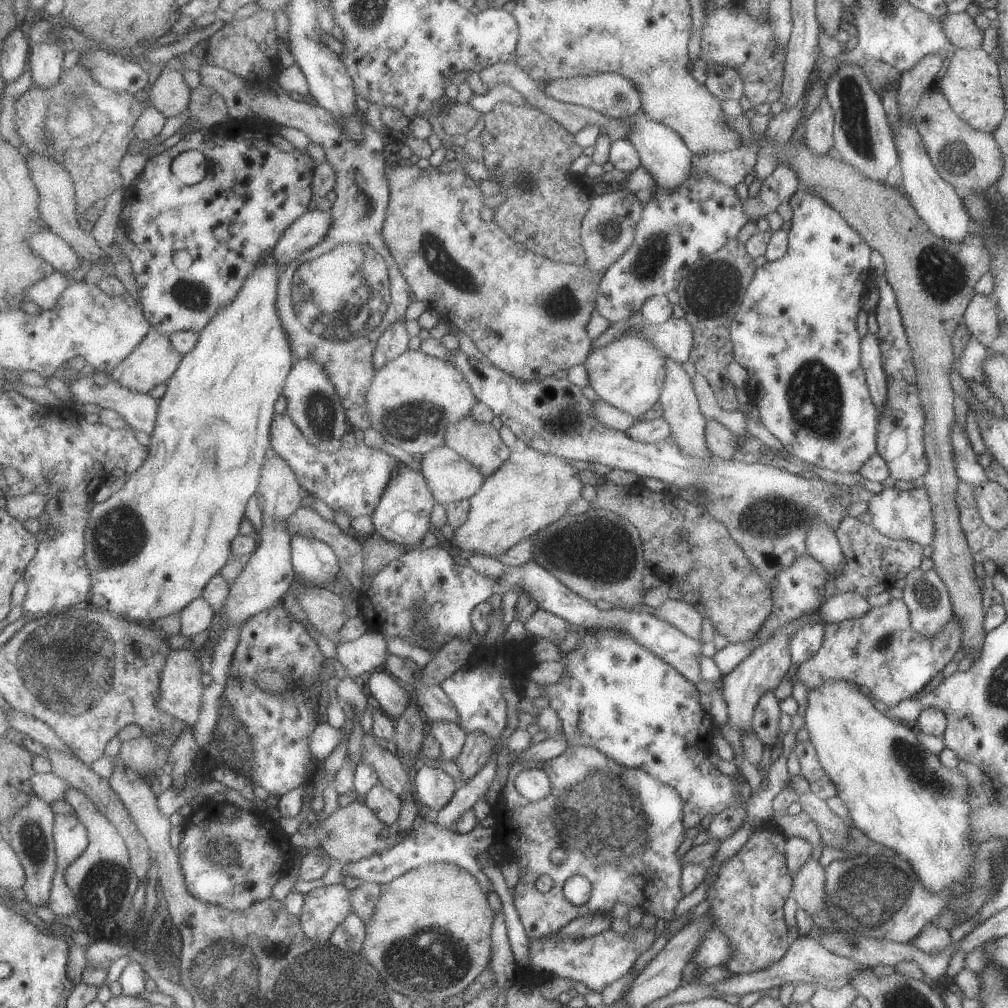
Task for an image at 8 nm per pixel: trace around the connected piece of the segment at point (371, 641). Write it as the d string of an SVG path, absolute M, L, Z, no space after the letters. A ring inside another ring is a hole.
M372 629L353 641L347 635L338 642L337 657L344 664L348 675L363 681L380 666L386 666L386 658L391 654L387 641L382 632Z

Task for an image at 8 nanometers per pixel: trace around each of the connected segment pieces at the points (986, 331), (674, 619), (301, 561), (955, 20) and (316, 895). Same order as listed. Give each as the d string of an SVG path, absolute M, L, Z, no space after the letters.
M975 293L964 313L962 323L966 325L972 338L978 339L990 349L994 344L994 338L1001 332L1000 312L998 303L993 296Z
M666 599L658 608L654 608L654 616L660 620L669 622L682 630L686 636L701 640L703 616L684 599Z
M294 536L293 560L297 574L310 583L326 584L343 573L336 549L318 538Z
M964 12L948 13L943 20L944 34L957 49L981 48L984 38L974 19Z
M343 883L324 885L306 895L306 906L301 916L307 935L319 943L332 940L334 932L352 916L354 898Z

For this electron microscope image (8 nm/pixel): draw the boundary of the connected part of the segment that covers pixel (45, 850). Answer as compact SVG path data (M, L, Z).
M34 795L30 800L30 806L22 808L9 826L12 846L20 855L27 870L27 883L25 892L28 900L36 906L49 906L52 904L52 890L54 880L58 874L59 857L55 838L56 818L58 818L52 804L47 800Z

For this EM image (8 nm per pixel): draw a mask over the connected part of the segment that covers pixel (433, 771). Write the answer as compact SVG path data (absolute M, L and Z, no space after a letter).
M426 764L418 770L416 782L420 802L429 806L433 814L446 808L461 787L444 769Z

